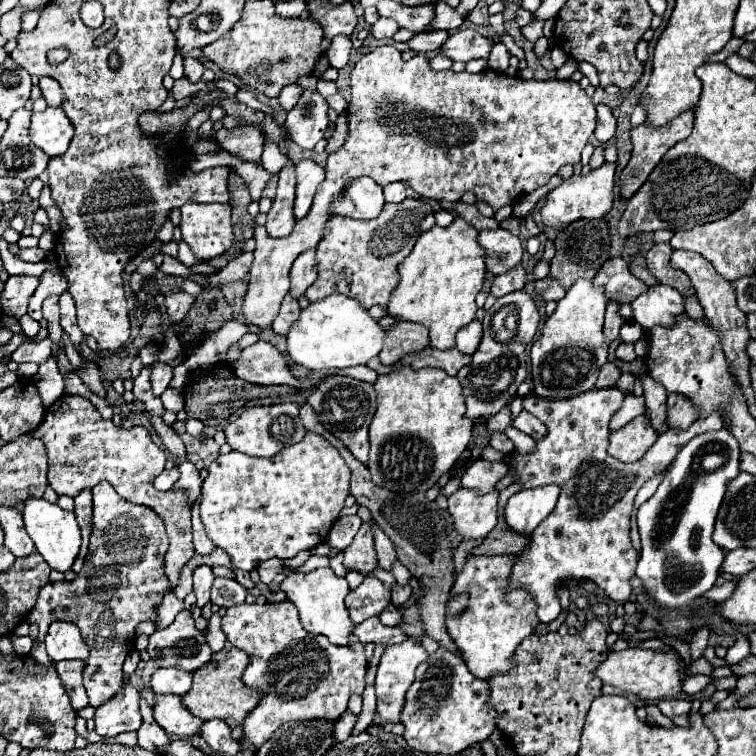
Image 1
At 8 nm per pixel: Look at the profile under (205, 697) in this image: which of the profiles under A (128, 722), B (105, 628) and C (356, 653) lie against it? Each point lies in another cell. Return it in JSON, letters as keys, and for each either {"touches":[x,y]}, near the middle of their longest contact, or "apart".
{"A":"apart","B":"apart","C":{"touches":[245,685]}}

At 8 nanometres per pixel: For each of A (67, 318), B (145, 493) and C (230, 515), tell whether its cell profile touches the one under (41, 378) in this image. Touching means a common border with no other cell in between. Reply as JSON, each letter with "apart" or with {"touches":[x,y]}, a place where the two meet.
{"A":"apart","B":{"touches":[55,401]},"C":"apart"}

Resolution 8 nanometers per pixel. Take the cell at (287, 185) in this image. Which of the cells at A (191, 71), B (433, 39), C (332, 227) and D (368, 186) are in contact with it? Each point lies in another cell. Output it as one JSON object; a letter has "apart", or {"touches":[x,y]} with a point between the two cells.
{"A":"apart","B":"apart","C":"apart","D":"apart"}

